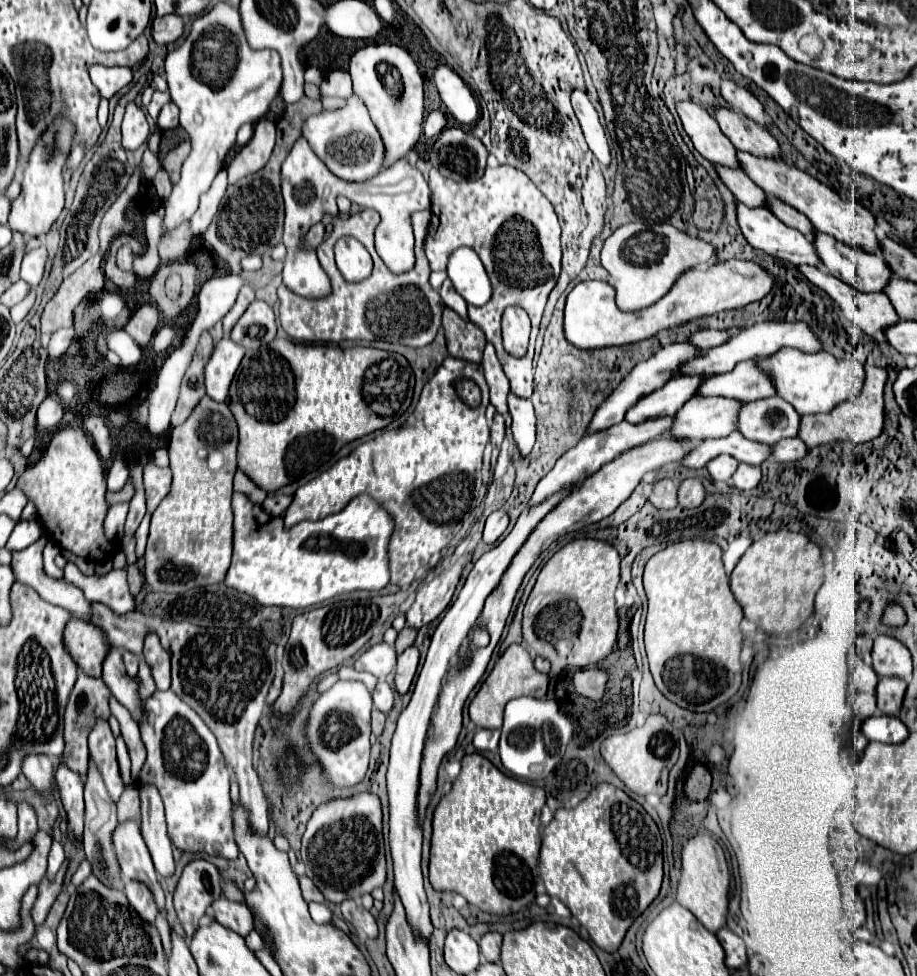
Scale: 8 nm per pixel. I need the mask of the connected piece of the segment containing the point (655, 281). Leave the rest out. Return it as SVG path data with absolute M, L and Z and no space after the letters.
M627 223L619 227L603 245L601 265L609 271L613 287L617 289L617 305L623 311L639 311L659 301L677 281L677 277L695 267L711 261L715 249L669 223Z

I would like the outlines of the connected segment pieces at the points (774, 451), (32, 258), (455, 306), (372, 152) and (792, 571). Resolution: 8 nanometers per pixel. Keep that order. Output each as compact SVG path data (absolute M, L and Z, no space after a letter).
M797 437L781 439L779 443L775 443L771 447L771 459L773 461L783 461L783 463L797 461L797 459L805 457L805 453L807 453L807 447L803 447L803 443L799 443Z
M41 245L39 249L35 249L35 251L25 255L23 267L21 267L21 277L27 283L31 283L33 287L37 287L41 283L41 279L43 279L45 263L47 263L47 249Z
M449 279L443 283L443 287L439 289L439 293L441 293L443 303L445 303L449 309L453 309L459 317L469 319L469 317L467 317L467 303L465 303L465 299L453 289L453 283L451 283Z
M355 95L347 99L343 109L311 115L303 125L303 137L309 141L313 153L325 163L325 167L343 181L361 183L377 175L381 169L383 143L367 115L367 109L359 103L359 99L355 99Z
M793 531L767 533L759 541L751 543L751 547L745 551L745 555L739 559L737 567L731 573L731 591L737 603L743 607L745 619L753 621L767 635L781 635L781 633L799 629L807 621L807 617L813 613L815 593L819 591L821 583L823 583L821 549L813 541L809 541L805 535L793 533Z

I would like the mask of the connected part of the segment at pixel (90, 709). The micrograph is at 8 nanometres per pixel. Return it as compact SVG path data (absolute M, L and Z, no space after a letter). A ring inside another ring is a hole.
M83 671L77 677L77 683L69 695L69 703L65 709L65 755L67 755L67 765L75 771L81 773L81 777L85 779L87 773L87 757L89 757L89 749L87 749L87 735L95 723L97 717L109 719L111 711L109 711L109 691L107 685L103 683L103 679L85 675Z

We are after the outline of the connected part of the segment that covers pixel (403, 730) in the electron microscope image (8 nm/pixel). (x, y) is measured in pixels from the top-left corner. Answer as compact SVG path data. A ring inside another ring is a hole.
M581 479L573 487L565 487L563 491L553 493L551 497L547 497L545 501L541 501L537 505L527 505L521 511L513 531L503 541L499 541L491 551L487 551L479 557L479 561L473 565L473 569L471 569L471 573L461 589L457 601L449 607L443 621L435 629L435 633L431 637L429 651L427 651L427 659L425 659L423 669L421 669L417 683L415 683L413 697L411 697L409 705L403 709L403 713L399 715L397 729L395 729L393 739L391 739L391 757L389 757L389 769L387 769L389 847L391 847L391 859L393 859L393 871L395 871L395 889L397 889L399 899L407 911L409 923L413 925L415 933L423 935L425 939L429 939L433 927L429 921L429 905L427 905L427 897L425 897L425 889L423 889L423 875L421 875L421 823L419 823L419 815L417 815L417 795L419 795L419 771L421 771L421 761L423 761L425 735L427 735L427 729L431 723L433 707L435 707L439 691L441 691L441 681L447 673L451 655L455 655L455 651L459 649L459 645L467 637L469 629L479 619L485 599L491 595L491 591L495 591L495 587L503 579L513 557L519 553L519 547L525 545L527 537L533 533L533 529L539 525L539 521L543 521L547 517L547 513L553 511L567 495L571 495L575 489L579 489L583 481L585 479Z

